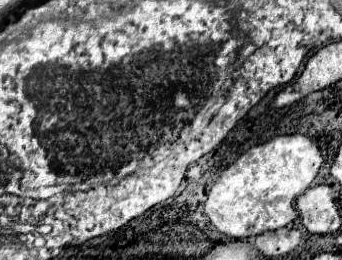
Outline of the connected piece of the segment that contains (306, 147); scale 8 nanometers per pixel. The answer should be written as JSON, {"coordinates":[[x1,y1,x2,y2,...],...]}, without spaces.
{"coordinates":[[278,135,244,151,212,185,204,211,210,223,224,235,248,239,264,231,280,229,298,219,296,201,312,185,322,165,322,153,306,135]]}

